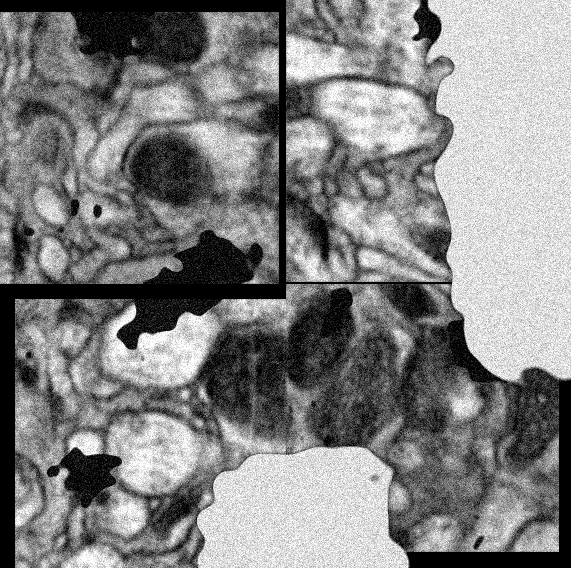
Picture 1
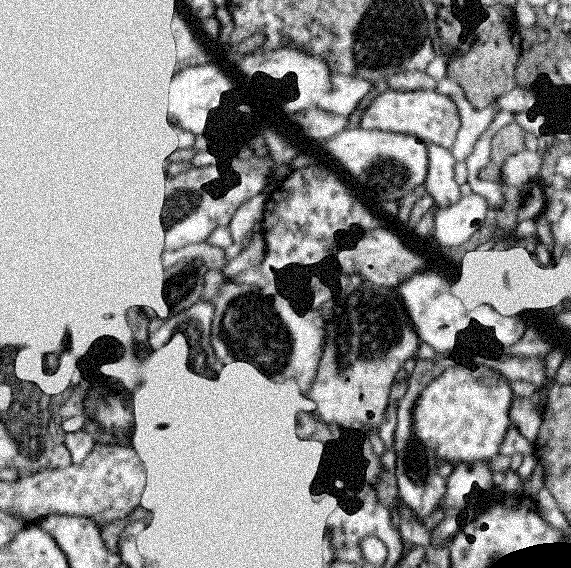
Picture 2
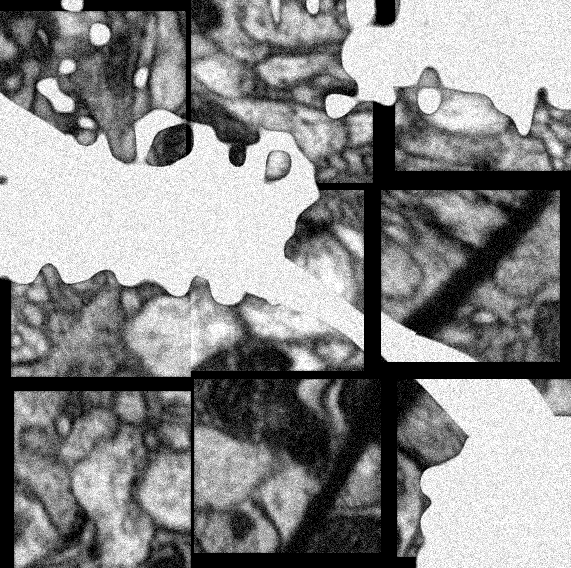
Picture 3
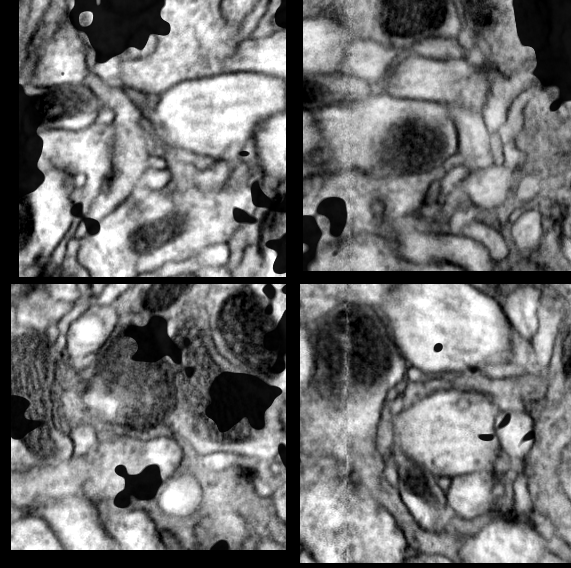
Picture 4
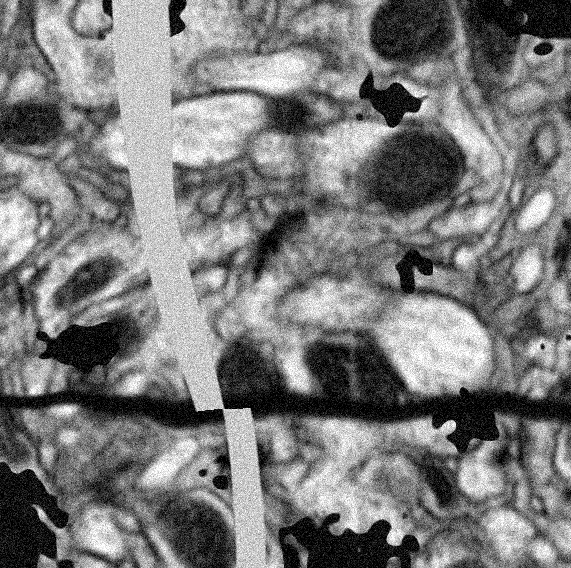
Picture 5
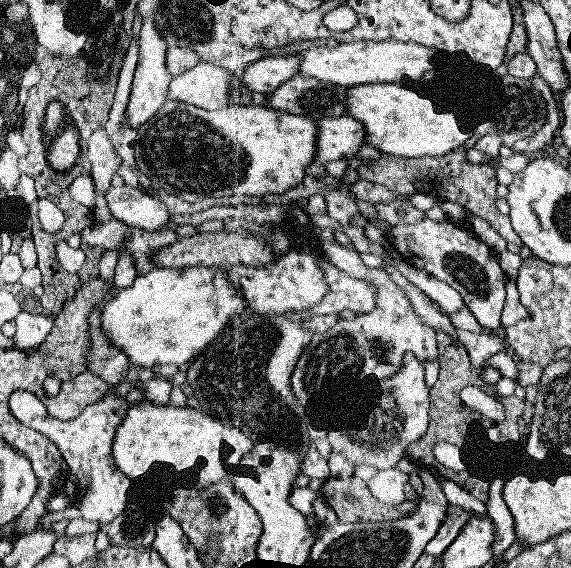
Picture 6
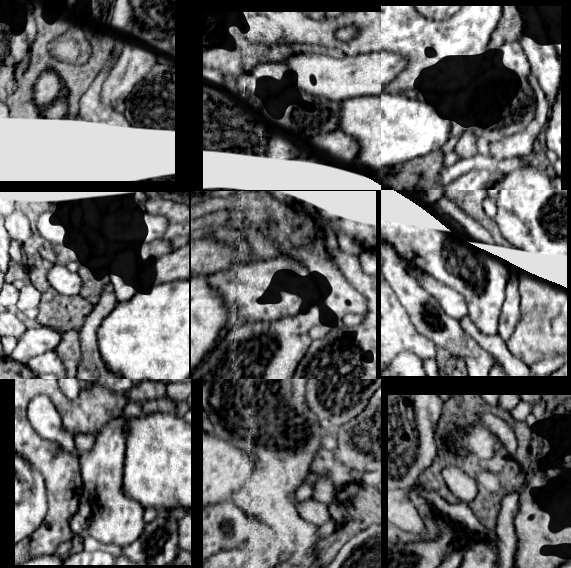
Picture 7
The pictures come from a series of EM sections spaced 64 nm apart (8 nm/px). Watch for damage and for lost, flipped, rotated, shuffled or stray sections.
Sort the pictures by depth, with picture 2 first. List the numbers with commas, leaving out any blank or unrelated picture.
2, 4, 1, 5, 7, 6, 3

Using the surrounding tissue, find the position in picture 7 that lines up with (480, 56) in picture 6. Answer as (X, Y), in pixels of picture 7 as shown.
(465, 48)

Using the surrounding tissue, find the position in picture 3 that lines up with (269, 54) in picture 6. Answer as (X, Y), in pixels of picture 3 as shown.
(280, 51)

